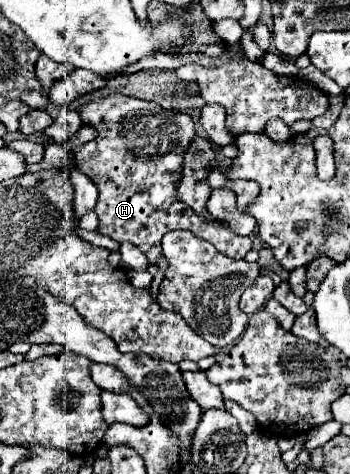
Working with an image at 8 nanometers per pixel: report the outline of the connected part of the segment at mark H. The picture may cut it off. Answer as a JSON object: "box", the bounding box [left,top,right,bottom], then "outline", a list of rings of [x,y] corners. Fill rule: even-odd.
{"box":[73,94,251,264],"outline":[[[109,94],[101,100],[79,106],[83,126],[95,128],[97,136],[73,150],[77,168],[87,174],[99,188],[95,212],[99,216],[97,232],[113,238],[115,242],[135,244],[151,264],[161,256],[159,240],[165,232],[183,228],[211,242],[221,254],[229,258],[245,258],[251,250],[251,238],[239,236],[223,220],[205,220],[187,204],[177,198],[177,184],[181,180],[183,152],[195,136],[193,118],[163,110],[155,102],[137,100],[125,94]],[[213,224],[213,226],[211,226]]]}

